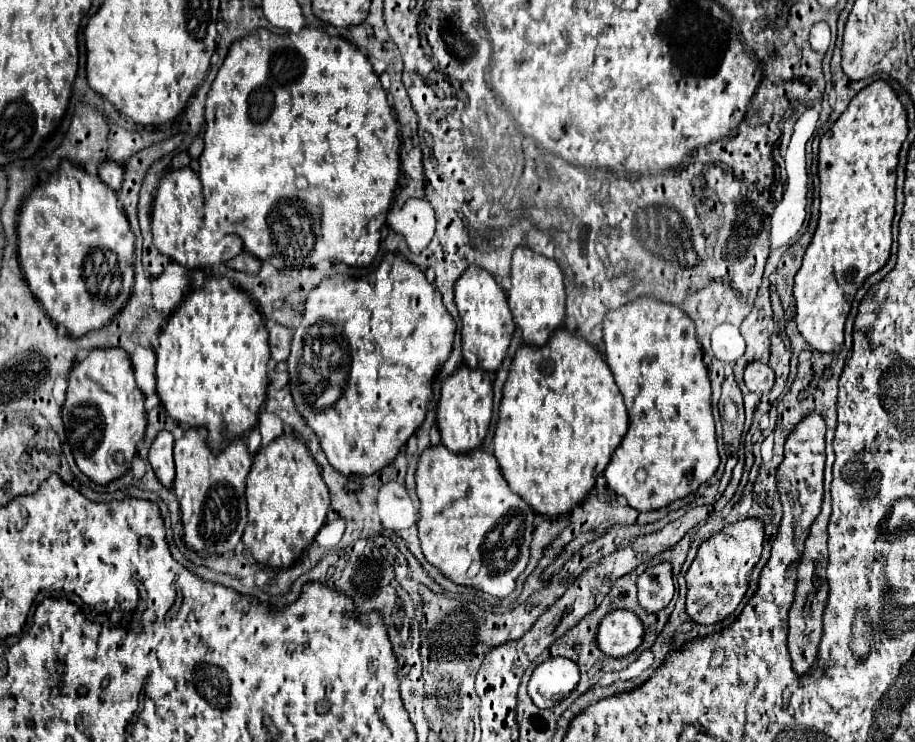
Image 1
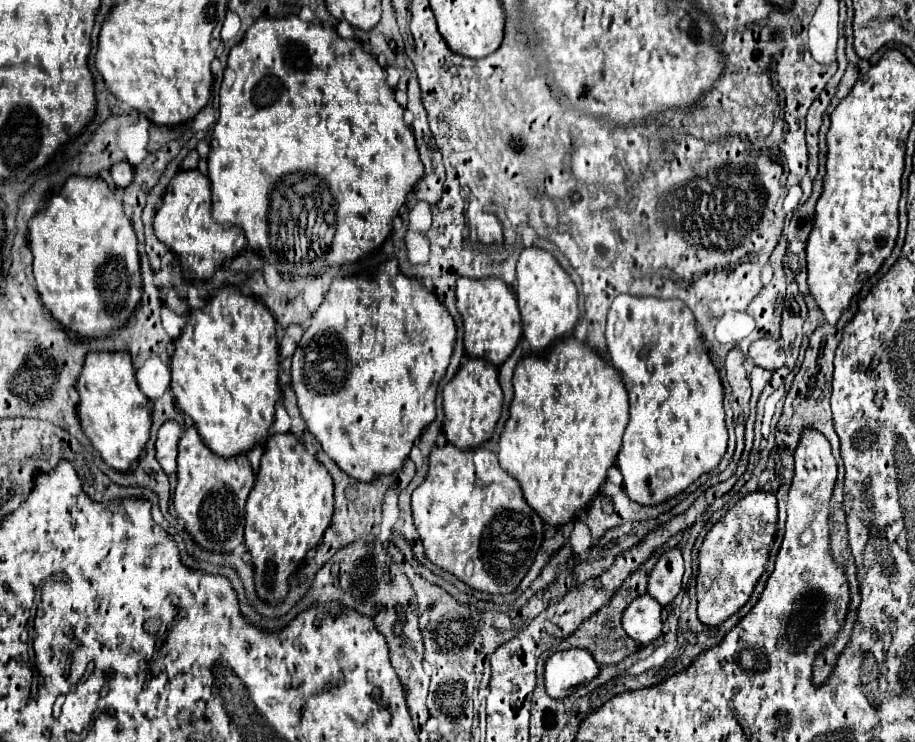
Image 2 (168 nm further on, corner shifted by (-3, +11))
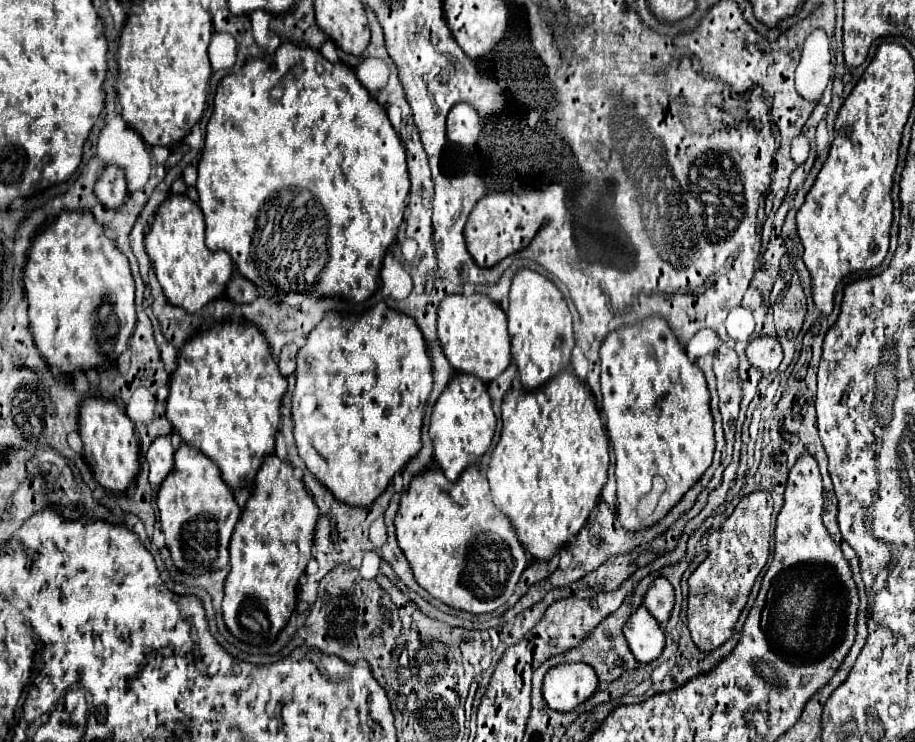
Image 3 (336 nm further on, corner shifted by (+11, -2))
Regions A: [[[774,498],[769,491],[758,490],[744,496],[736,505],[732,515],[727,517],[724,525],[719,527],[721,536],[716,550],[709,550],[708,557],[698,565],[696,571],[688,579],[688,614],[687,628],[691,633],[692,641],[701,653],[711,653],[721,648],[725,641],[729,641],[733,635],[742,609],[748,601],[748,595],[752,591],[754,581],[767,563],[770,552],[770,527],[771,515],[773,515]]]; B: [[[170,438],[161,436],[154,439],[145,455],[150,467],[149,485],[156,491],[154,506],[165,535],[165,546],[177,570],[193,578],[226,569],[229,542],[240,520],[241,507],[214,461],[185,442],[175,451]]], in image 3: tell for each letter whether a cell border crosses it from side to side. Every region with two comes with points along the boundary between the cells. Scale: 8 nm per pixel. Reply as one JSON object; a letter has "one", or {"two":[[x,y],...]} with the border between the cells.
{"A":"one","B":{"two":[[175,451],[173,466],[156,491]]}}

